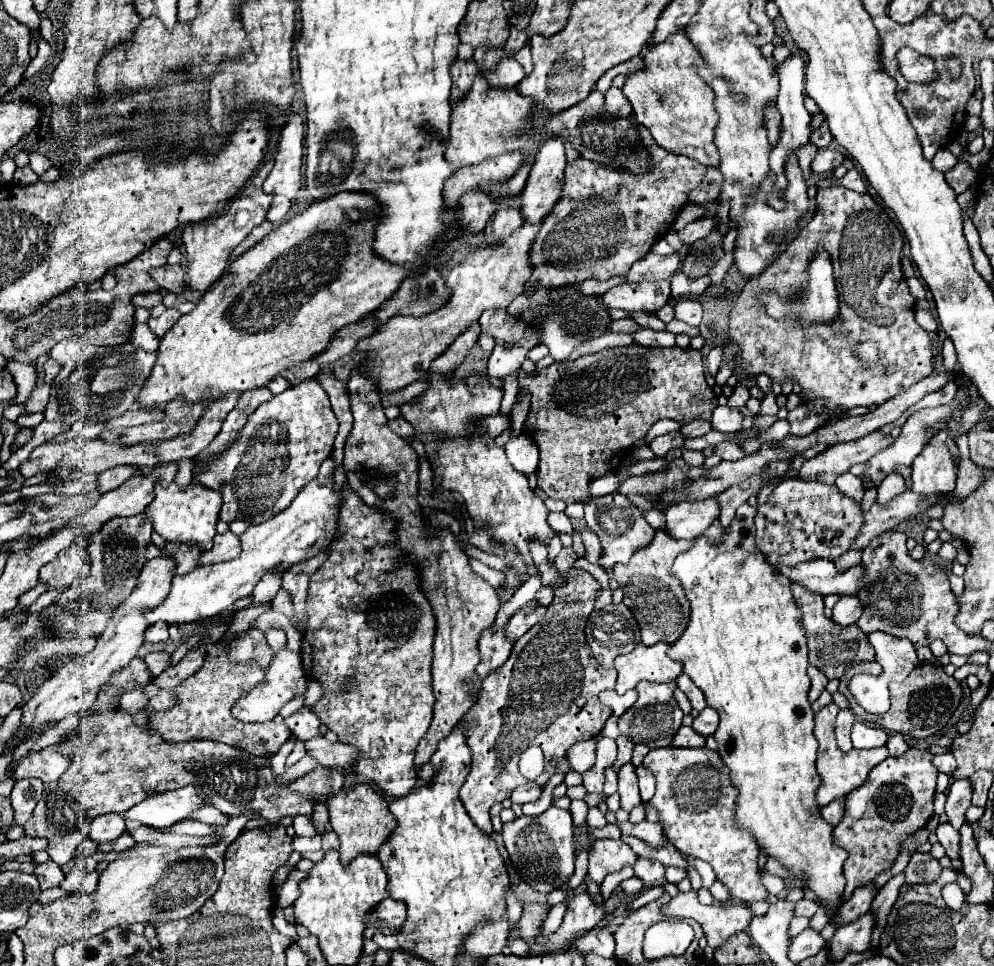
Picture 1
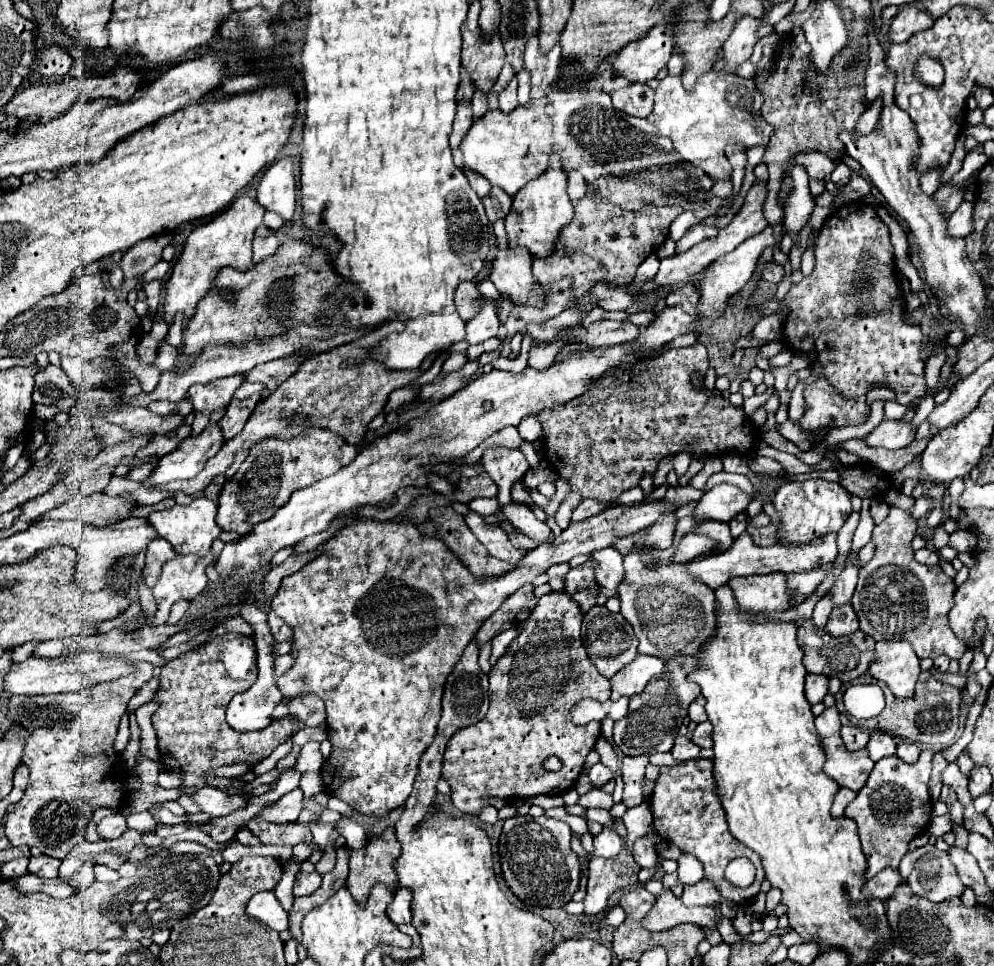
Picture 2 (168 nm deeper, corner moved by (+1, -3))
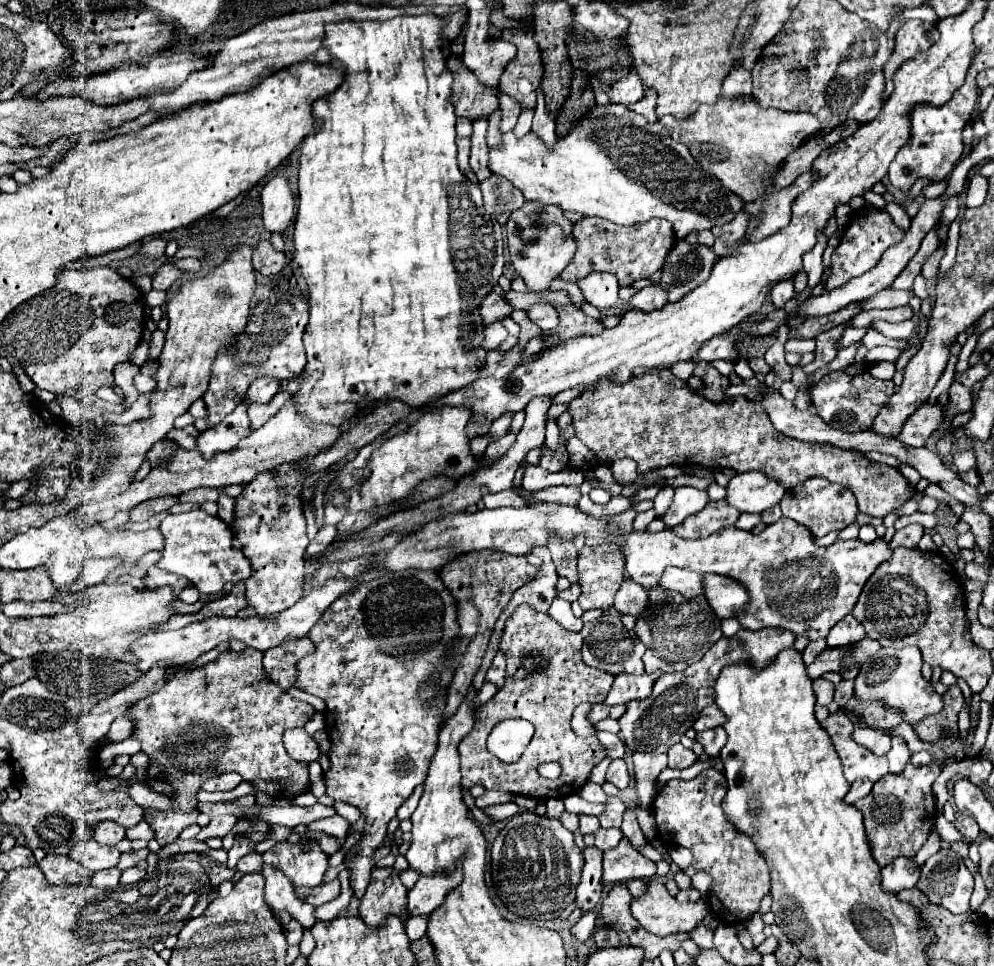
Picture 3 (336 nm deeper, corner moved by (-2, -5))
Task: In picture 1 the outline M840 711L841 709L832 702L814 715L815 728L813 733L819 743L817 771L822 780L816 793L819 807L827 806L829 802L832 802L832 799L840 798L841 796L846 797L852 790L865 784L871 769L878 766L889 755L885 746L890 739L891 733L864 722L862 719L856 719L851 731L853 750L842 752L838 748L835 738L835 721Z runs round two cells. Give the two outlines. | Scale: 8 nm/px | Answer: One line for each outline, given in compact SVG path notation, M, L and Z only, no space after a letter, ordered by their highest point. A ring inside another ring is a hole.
M832 702L814 715L815 728L813 733L819 743L817 771L822 780L816 793L819 807L827 806L829 802L832 802L832 799L840 798L841 796L846 797L852 790L865 784L871 769L878 766L889 755L888 749L885 747L871 750L853 749L850 752L842 752L838 748L835 738L835 721L840 711L841 709Z
M856 719L851 731L853 749L871 750L885 747L890 735L889 731L864 722L862 719Z

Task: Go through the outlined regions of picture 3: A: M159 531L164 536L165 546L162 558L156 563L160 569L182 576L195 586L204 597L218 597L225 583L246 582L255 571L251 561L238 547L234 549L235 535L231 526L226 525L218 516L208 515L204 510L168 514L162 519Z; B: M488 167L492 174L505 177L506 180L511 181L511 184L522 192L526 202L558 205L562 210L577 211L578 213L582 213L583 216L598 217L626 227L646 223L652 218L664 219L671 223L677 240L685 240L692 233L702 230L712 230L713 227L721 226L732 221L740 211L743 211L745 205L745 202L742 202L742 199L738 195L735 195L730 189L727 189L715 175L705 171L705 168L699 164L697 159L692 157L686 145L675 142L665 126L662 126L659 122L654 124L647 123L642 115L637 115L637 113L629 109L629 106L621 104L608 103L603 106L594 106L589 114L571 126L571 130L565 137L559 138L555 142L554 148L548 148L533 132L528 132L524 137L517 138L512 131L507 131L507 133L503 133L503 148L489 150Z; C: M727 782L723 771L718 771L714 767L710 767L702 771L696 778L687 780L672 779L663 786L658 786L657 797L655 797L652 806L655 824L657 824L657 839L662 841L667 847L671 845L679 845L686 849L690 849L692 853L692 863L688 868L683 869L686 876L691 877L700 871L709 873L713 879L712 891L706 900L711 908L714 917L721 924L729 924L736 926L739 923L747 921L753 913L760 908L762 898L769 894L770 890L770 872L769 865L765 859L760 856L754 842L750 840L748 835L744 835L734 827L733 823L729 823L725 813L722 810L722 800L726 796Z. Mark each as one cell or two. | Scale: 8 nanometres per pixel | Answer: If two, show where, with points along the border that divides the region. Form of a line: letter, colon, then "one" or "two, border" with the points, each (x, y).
A: one
B: one
C: one

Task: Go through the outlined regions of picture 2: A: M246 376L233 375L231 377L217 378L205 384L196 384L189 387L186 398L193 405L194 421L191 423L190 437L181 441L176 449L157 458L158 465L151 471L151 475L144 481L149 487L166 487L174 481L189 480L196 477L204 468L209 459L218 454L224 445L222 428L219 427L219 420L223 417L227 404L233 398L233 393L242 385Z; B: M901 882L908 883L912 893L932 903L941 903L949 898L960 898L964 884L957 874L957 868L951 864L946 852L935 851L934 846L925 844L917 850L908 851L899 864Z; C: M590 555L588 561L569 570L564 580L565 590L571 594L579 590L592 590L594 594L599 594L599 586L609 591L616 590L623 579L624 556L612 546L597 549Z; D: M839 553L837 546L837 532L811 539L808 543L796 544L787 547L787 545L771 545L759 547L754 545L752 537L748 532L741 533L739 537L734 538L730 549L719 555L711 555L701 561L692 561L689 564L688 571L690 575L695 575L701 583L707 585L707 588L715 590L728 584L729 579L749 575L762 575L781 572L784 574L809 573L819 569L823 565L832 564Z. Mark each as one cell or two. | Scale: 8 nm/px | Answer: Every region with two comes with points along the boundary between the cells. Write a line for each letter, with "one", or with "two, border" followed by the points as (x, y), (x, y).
A: two, border (217, 424), (211, 423), (198, 434), (190, 436)
B: two, border (934, 851), (923, 854), (914, 863), (906, 882)
C: two, border (590, 559), (595, 564), (593, 574), (598, 587)
D: one

